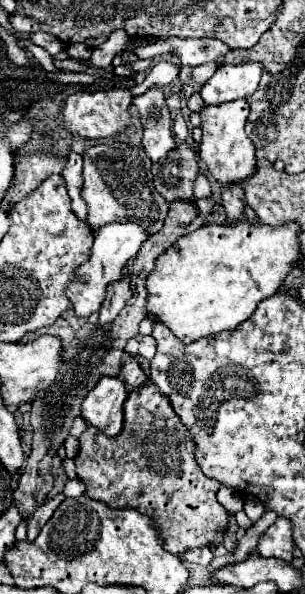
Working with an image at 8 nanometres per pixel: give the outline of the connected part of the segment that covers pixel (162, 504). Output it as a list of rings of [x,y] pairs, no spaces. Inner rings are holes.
[[[146,383],[138,391],[132,391],[124,403],[124,429],[118,437],[106,437],[96,427],[88,427],[80,437],[80,453],[76,455],[78,479],[86,485],[86,495],[106,503],[112,509],[138,509],[154,521],[156,531],[170,553],[184,553],[196,547],[220,545],[228,527],[228,511],[216,501],[220,483],[206,477],[194,459],[194,441],[188,429],[176,417],[168,397],[164,397],[154,383]]]

